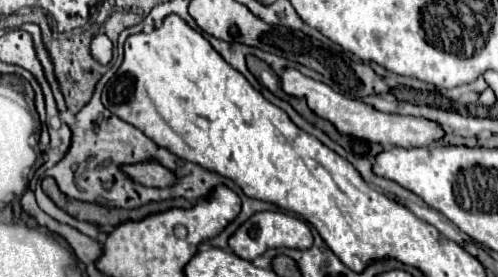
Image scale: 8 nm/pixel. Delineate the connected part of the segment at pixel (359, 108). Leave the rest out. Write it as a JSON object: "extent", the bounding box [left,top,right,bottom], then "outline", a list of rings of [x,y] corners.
{"extent":[281,68,445,148],"outline":[[[285,68],[281,72],[281,88],[283,92],[287,92],[289,96],[295,98],[305,98],[307,106],[321,118],[329,120],[341,134],[349,134],[367,142],[377,142],[383,148],[391,148],[391,146],[399,146],[399,148],[425,148],[425,146],[433,146],[437,142],[443,140],[445,130],[427,118],[415,118],[415,116],[399,116],[399,114],[387,114],[387,112],[379,112],[377,108],[361,102],[361,100],[351,100],[347,96],[341,96],[339,92],[335,92],[333,88],[329,88],[323,82],[317,82],[305,74],[301,74],[295,68]]]}

